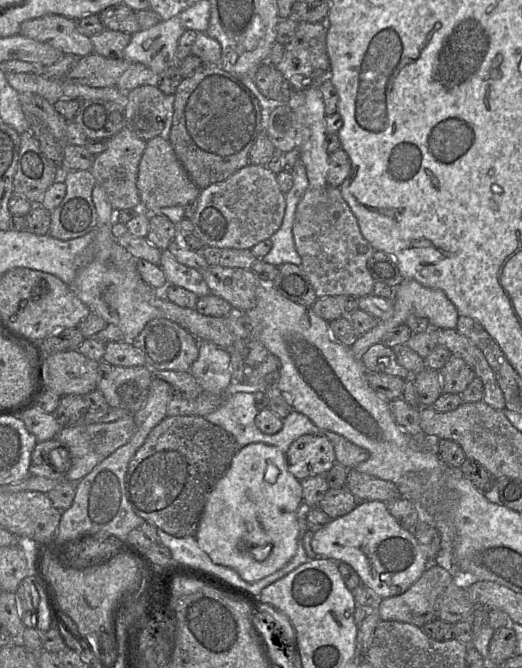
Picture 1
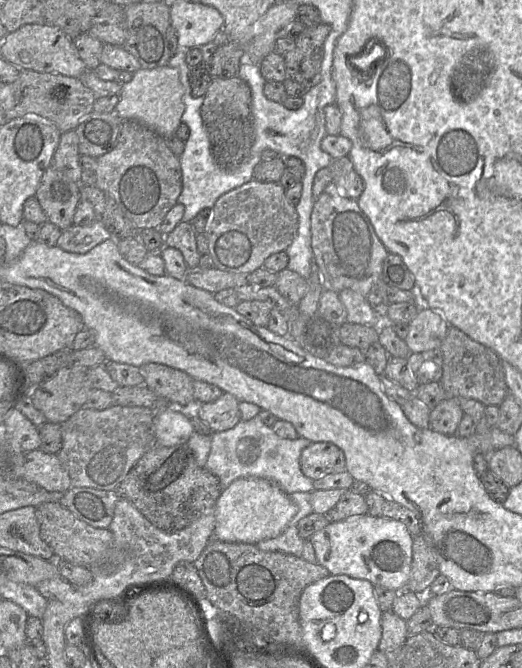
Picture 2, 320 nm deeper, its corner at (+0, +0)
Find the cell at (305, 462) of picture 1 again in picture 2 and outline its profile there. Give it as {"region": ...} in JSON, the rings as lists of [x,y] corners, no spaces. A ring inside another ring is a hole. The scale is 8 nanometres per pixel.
{"region":[[[311,442],[300,456],[300,468],[312,480],[327,474],[346,470],[346,458],[342,449],[331,442]]]}

